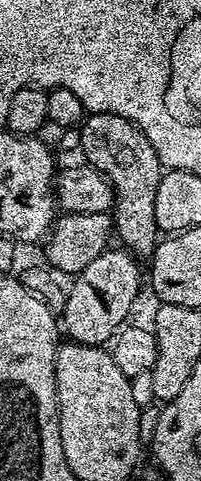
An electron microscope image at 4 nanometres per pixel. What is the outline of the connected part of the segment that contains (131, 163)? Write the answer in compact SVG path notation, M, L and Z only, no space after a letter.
M116 113L87 114L83 118L81 154L86 154L85 162L96 168L114 186L114 235L123 248L139 261L149 261L160 242L160 232L156 225L156 189L160 185L164 168L152 141L132 121Z

